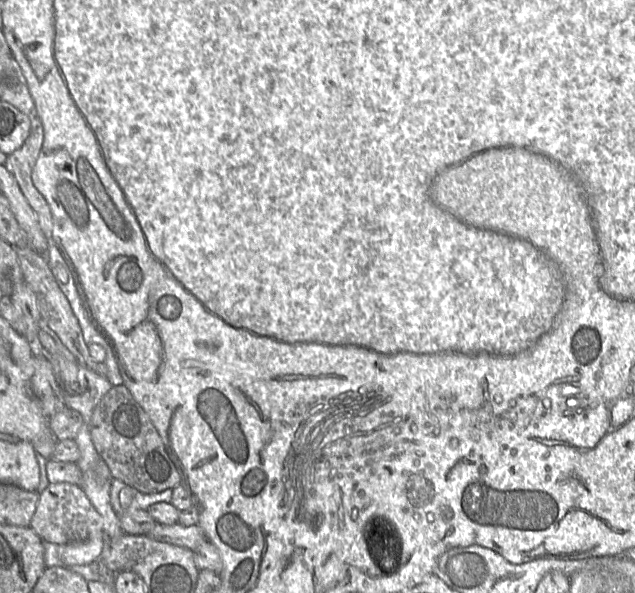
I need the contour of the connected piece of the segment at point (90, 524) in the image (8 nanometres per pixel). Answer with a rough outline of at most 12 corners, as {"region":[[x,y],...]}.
{"region":[[49,483],[29,526],[56,545],[104,535],[80,486]]}

